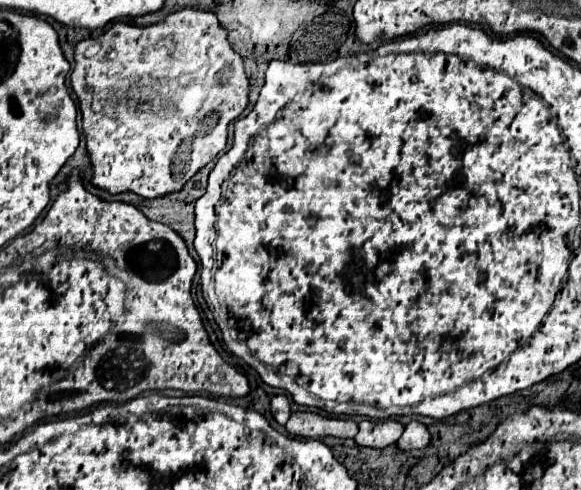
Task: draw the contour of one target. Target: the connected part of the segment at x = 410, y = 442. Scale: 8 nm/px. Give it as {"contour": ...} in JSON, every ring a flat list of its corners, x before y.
{"contour":[[410,421,402,433,402,437,396,441,396,447,400,451,412,451,412,449,424,449,430,441,430,433,426,425,418,421]]}

